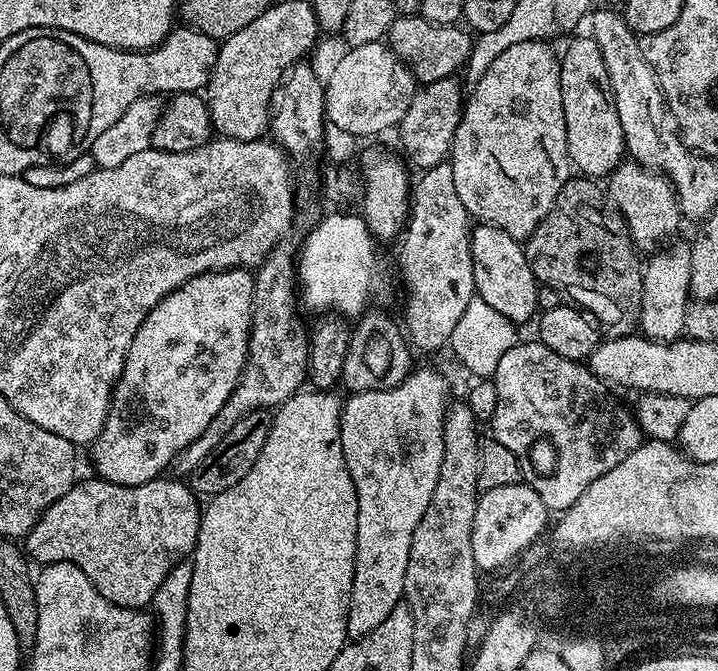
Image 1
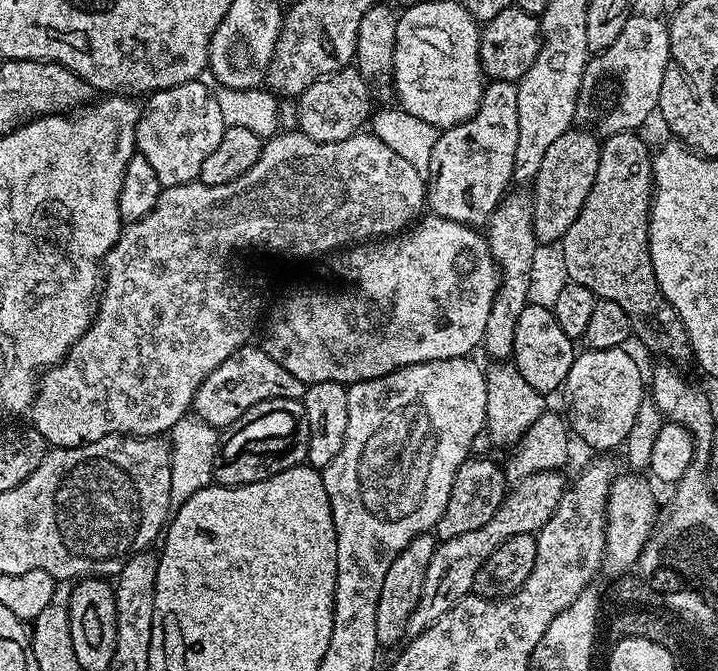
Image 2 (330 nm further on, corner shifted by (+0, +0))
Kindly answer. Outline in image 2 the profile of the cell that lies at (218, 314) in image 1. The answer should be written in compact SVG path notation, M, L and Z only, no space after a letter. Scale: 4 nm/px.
M245 346L230 354L230 358L211 372L196 391L195 415L217 430L228 429L235 420L242 418L242 414L246 414L246 410L250 410L250 406L258 402L266 402L270 398L304 399L306 385L303 382L294 378L286 366L278 366L278 362L274 362L263 347L251 347Z

